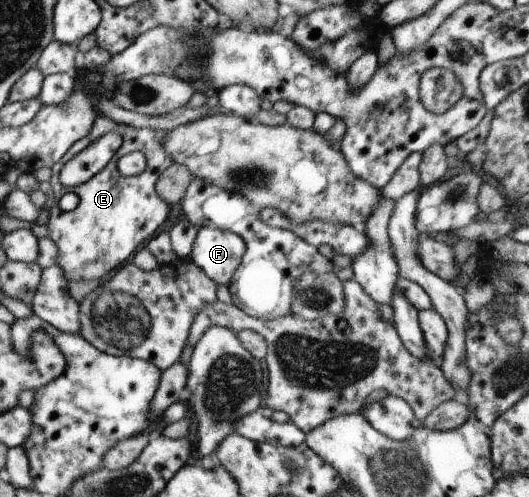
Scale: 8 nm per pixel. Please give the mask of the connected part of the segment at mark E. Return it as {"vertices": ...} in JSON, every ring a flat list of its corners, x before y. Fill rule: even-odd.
{"vertices":[[96,115,90,132,74,142,58,162,51,166,49,184,55,200,49,210,46,238,56,245,56,265,63,270,67,282,76,279,106,278,123,263,129,262,137,249,154,234,154,230,166,222,170,206,156,194,155,182,159,174,173,162,173,158,163,149,163,138,167,132,165,129,137,129,114,122,109,116],[104,133,119,134,122,141,120,150,102,170,85,183,74,188,61,185,59,181,61,166],[134,150,144,154,146,169,139,175,124,177,118,173,116,161,120,156],[66,192,72,192,78,197,77,206,71,211,61,211,56,203]]}

